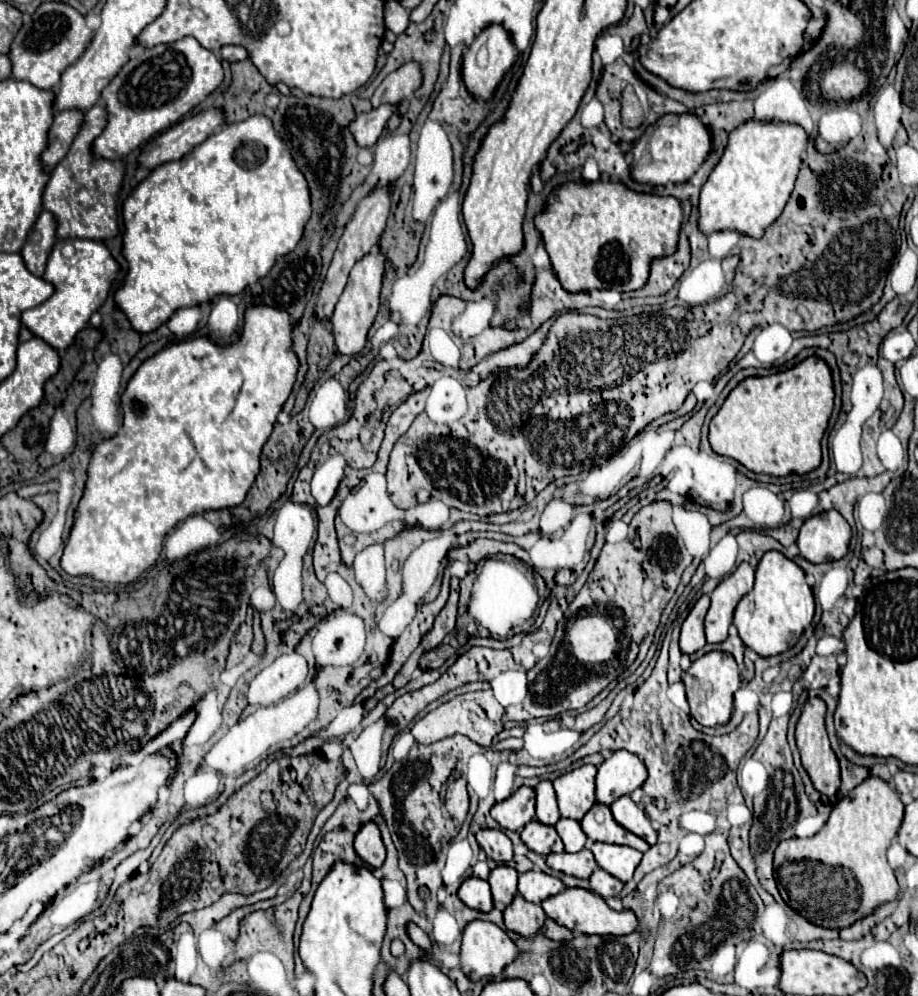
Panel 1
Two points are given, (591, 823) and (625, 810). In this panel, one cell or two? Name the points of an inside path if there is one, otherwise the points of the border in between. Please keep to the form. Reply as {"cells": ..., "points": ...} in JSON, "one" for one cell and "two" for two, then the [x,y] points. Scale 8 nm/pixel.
{"cells":"two","points":[[609,806],[615,822],[619,826],[623,826],[625,830],[645,840],[650,847]]}

